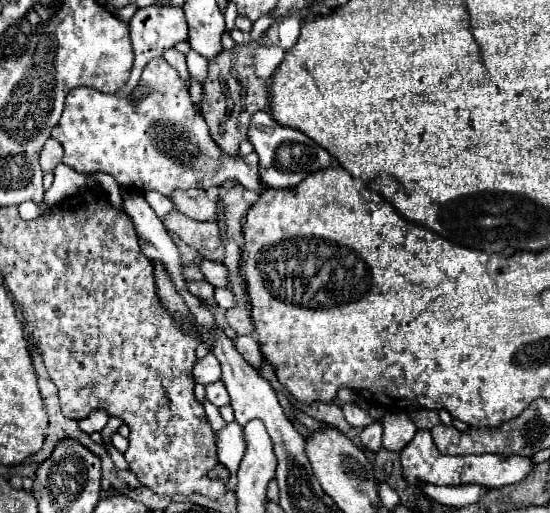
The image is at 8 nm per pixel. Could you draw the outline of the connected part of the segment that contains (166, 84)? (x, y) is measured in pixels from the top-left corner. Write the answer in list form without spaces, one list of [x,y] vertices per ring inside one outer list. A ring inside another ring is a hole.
[[[163,56],[153,58],[139,80],[141,88],[149,88],[145,96],[137,98],[135,102],[129,96],[117,96],[117,94],[101,94],[95,88],[73,88],[65,100],[63,116],[59,118],[57,126],[53,128],[51,136],[61,142],[65,154],[63,164],[71,166],[77,172],[93,174],[93,172],[105,172],[111,174],[119,186],[135,186],[141,192],[155,190],[163,196],[169,196],[173,190],[181,188],[201,188],[207,190],[211,186],[223,186],[225,182],[239,182],[243,188],[249,190],[265,190],[265,186],[259,182],[259,162],[257,154],[251,152],[247,158],[229,158],[217,148],[215,140],[209,134],[209,126],[203,118],[203,112],[195,108],[189,88],[181,80],[179,72],[167,64]]]

